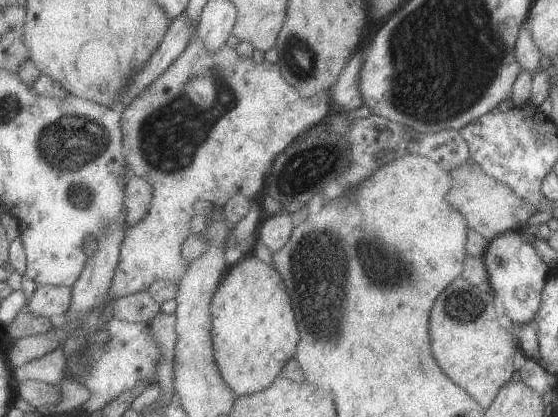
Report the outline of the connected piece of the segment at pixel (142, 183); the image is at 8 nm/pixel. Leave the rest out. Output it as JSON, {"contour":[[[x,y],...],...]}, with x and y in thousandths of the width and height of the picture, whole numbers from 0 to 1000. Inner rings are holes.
{"contour":[[[231,410],[226,528],[235,542],[251,537],[269,511],[276,484],[276,444],[258,424]]]}

